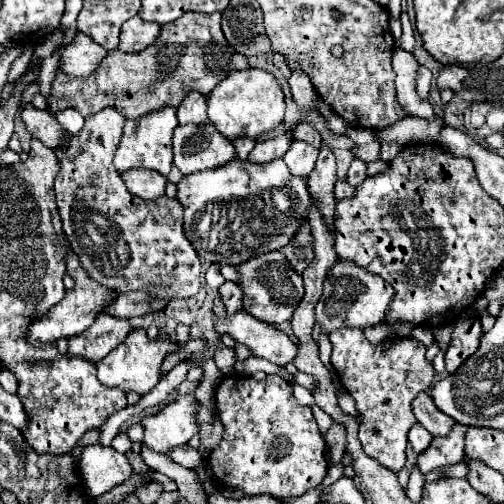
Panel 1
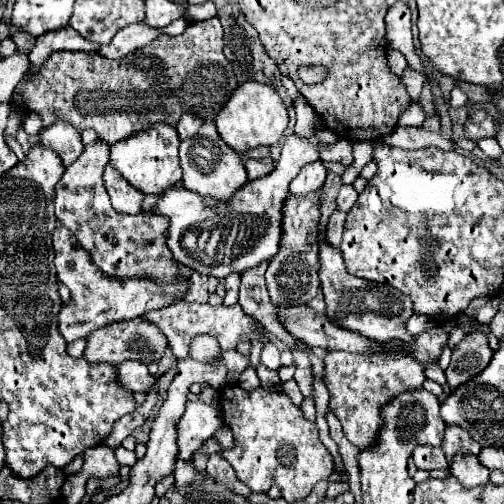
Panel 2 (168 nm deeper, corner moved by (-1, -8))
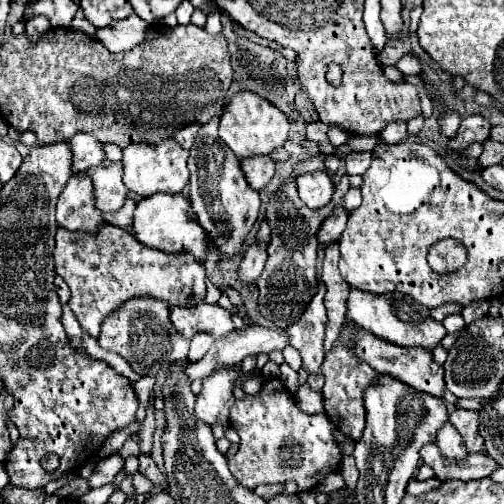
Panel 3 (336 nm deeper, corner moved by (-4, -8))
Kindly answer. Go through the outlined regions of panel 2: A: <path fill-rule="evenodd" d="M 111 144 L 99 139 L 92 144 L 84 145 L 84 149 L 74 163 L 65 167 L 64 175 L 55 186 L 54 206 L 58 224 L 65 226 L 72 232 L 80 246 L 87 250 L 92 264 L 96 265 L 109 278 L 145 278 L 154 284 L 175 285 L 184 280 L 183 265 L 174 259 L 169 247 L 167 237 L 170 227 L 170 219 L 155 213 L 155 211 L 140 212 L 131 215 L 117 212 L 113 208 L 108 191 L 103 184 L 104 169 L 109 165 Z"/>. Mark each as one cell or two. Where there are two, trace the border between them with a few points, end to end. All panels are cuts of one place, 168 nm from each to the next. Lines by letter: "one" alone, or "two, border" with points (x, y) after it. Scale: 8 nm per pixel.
A: one

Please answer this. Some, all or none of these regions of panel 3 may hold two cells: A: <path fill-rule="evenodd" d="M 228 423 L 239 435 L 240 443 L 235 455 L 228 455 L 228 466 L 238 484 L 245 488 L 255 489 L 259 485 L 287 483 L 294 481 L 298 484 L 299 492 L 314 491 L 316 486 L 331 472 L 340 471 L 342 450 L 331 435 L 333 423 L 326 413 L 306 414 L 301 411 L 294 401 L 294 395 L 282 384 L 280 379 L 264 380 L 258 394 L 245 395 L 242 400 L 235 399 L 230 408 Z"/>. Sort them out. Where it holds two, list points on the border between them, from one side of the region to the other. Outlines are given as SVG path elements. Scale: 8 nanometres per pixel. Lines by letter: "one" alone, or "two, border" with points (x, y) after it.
A: one

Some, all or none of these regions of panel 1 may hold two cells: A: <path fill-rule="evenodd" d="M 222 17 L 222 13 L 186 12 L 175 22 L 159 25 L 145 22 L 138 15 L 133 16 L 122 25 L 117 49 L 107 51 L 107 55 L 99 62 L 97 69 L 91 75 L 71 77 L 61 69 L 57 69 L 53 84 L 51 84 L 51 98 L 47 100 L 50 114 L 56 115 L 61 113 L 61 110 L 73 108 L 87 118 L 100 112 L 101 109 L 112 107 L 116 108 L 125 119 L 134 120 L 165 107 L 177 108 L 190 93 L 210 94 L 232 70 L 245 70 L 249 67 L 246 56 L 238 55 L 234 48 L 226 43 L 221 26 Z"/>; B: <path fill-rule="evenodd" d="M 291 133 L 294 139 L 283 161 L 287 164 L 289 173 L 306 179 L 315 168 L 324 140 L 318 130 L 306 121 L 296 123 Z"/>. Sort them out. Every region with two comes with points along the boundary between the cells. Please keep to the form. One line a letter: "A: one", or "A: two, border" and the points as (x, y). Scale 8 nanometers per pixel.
A: two, border (161, 25), (156, 40), (143, 49), (130, 52), (116, 50)
B: two, border (294, 139), (308, 142), (319, 149)

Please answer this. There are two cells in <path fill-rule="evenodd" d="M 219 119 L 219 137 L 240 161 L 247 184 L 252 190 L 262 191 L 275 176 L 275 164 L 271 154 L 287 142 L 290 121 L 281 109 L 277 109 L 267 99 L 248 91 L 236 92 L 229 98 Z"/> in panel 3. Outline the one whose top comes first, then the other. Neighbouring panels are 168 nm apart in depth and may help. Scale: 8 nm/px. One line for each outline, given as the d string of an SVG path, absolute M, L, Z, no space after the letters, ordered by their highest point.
M236 92L227 100L219 119L219 137L225 142L226 147L234 152L234 156L237 156L239 161L253 156L271 155L276 148L282 148L289 138L290 121L287 116L267 99L253 92Z
M271 155L241 159L240 166L247 184L255 191L262 191L275 176L275 164Z

